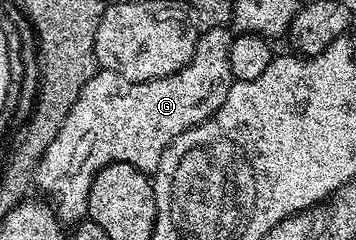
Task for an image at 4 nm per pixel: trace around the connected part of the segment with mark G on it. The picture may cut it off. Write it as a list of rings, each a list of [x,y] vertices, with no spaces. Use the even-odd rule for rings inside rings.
[[[224,25],[214,26],[217,26],[214,30],[209,30],[206,34],[204,31],[200,35],[193,59],[171,76],[150,82],[131,82],[127,85],[125,79],[120,78],[115,72],[98,69],[93,78],[87,80],[87,84],[83,84],[79,96],[68,107],[58,134],[51,140],[33,174],[37,190],[38,188],[46,190],[57,197],[56,213],[66,223],[77,224],[86,217],[89,209],[89,189],[94,176],[100,170],[107,168],[112,162],[130,162],[140,170],[156,171],[172,142],[183,132],[198,126],[200,122],[207,121],[221,107],[223,100],[227,100],[227,92],[235,81],[229,59],[231,34],[221,27]]]

